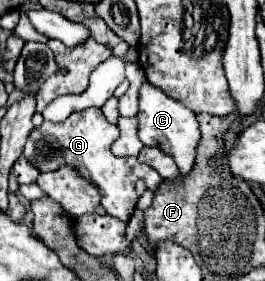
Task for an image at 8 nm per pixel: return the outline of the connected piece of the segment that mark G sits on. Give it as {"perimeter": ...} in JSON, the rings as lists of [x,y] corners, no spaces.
{"perimeter":[[[90,108],[90,116],[84,112],[72,112],[64,122],[54,124],[44,120],[40,128],[34,128],[24,146],[24,158],[34,164],[40,172],[52,172],[60,166],[74,168],[86,182],[94,184],[102,196],[102,206],[106,212],[122,222],[132,218],[138,194],[134,184],[142,179],[147,188],[155,192],[162,177],[147,164],[140,164],[136,158],[118,158],[112,154],[110,146],[118,138],[118,126],[110,124],[100,108]]]}

